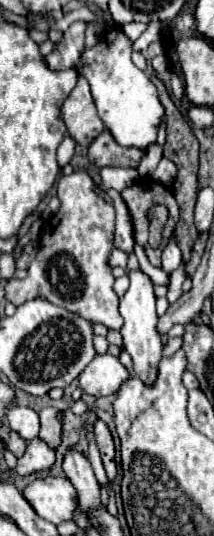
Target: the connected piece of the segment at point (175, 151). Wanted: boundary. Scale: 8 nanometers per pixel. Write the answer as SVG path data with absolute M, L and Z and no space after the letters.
M158 82L158 94L160 94L160 100L162 100L164 108L166 108L164 158L172 160L178 166L178 172L176 172L174 182L170 186L170 190L172 190L172 194L174 194L178 206L180 206L180 220L178 220L178 226L176 226L176 238L178 238L178 246L180 246L184 258L188 258L188 254L192 250L192 244L198 238L198 232L196 232L194 222L192 222L192 212L194 212L194 202L196 202L196 192L198 192L198 140L192 134L192 128L188 126L186 118L180 114L180 110L170 100L170 96L166 92L166 86L162 82Z

